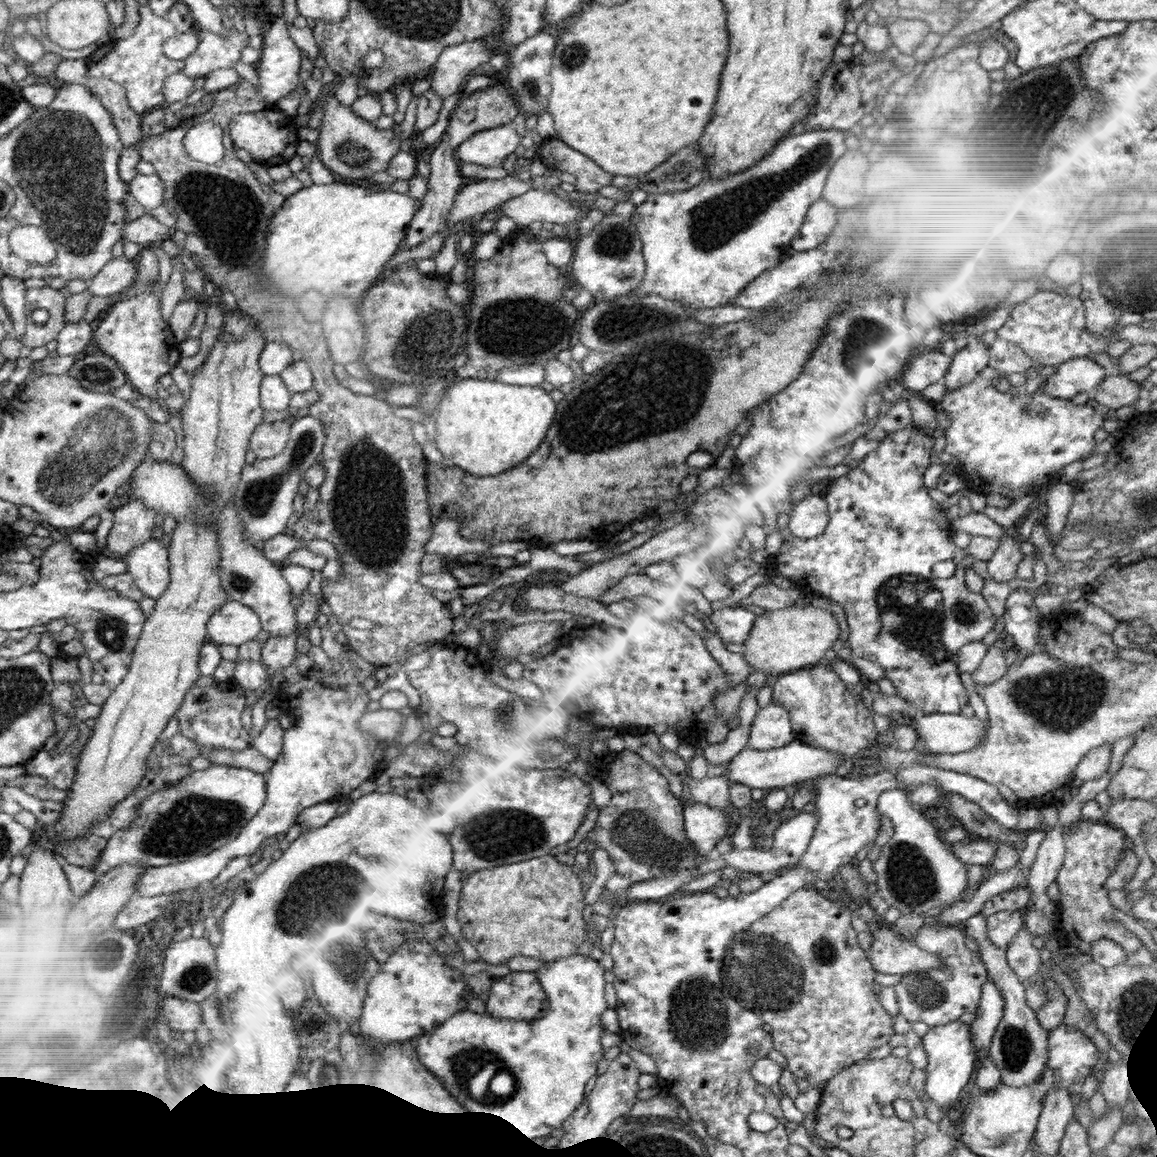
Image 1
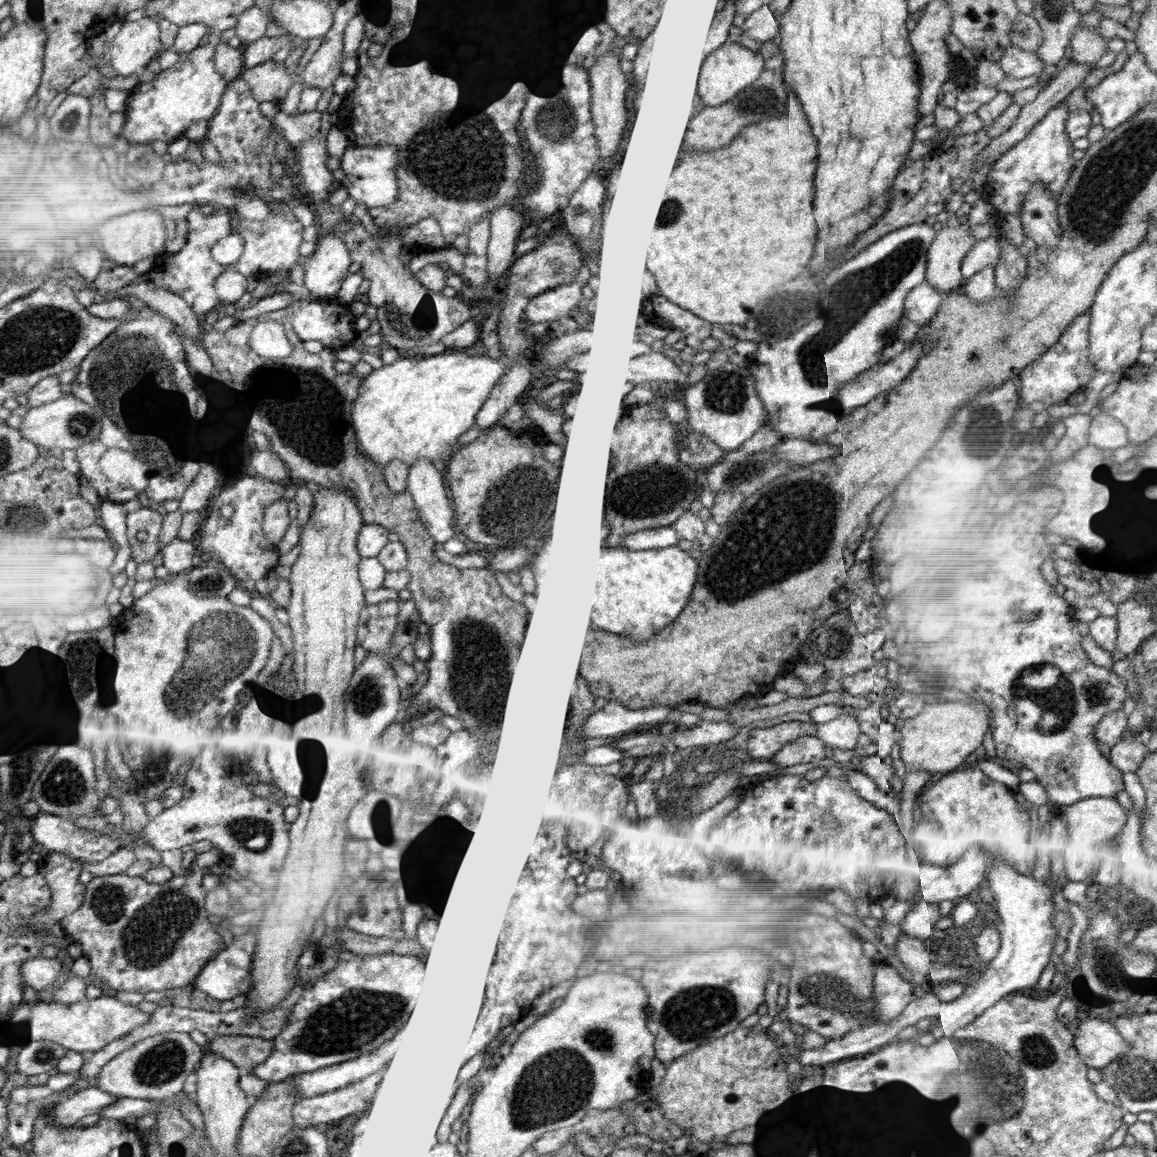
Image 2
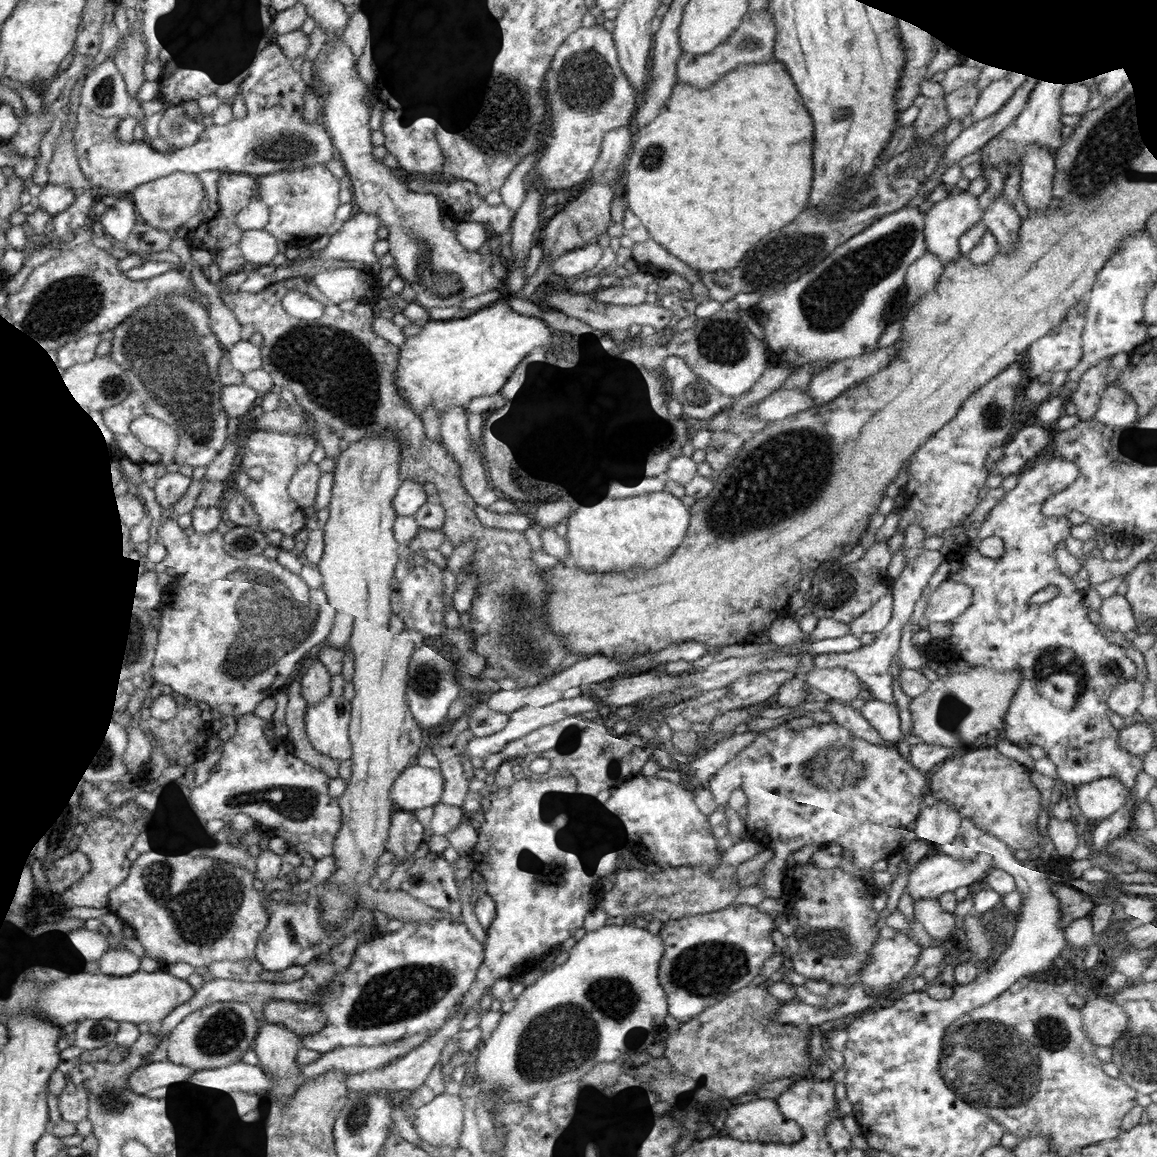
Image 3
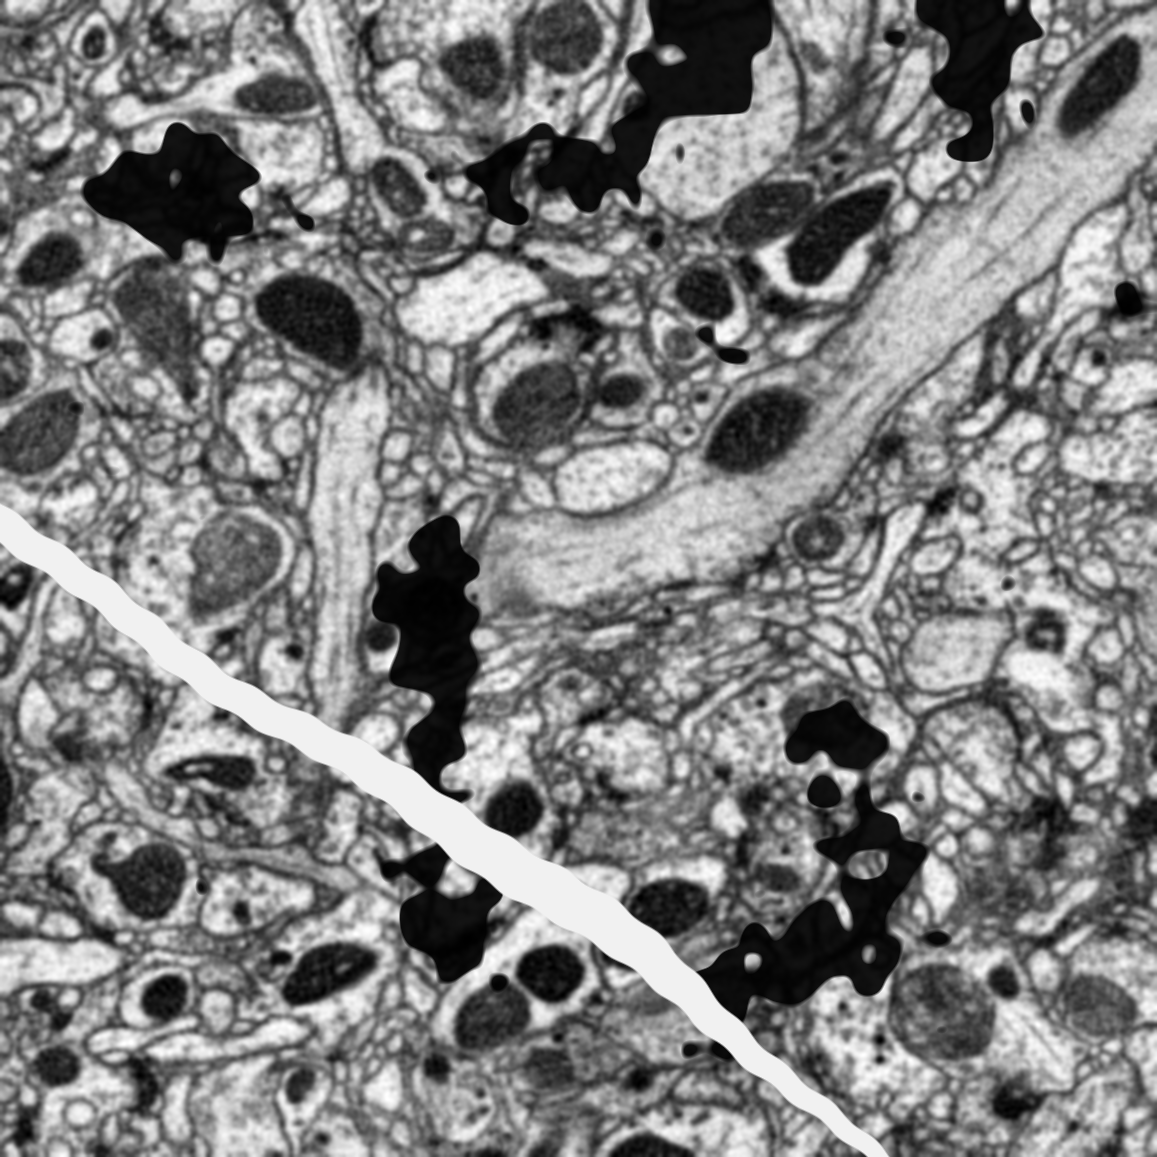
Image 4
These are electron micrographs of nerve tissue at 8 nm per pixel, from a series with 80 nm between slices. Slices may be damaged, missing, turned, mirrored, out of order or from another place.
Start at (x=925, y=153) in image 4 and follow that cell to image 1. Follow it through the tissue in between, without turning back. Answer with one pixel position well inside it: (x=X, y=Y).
(x=845, y=188)

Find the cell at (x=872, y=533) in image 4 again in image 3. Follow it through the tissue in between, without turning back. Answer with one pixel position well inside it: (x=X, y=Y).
(x=876, y=620)

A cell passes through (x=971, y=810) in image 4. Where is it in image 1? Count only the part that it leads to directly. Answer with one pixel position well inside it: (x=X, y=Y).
(x=667, y=956)

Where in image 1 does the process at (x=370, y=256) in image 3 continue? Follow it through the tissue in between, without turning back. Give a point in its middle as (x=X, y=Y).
(x=279, y=71)

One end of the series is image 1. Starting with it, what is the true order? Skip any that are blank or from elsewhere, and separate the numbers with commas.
1, 2, 3, 4

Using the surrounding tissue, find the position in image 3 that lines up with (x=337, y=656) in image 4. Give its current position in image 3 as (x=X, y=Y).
(x=378, y=712)

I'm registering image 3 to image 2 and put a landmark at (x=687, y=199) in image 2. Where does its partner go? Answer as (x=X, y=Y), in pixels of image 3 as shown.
(x=673, y=146)

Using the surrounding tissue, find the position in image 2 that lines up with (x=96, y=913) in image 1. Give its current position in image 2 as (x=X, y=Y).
(x=276, y=1118)

